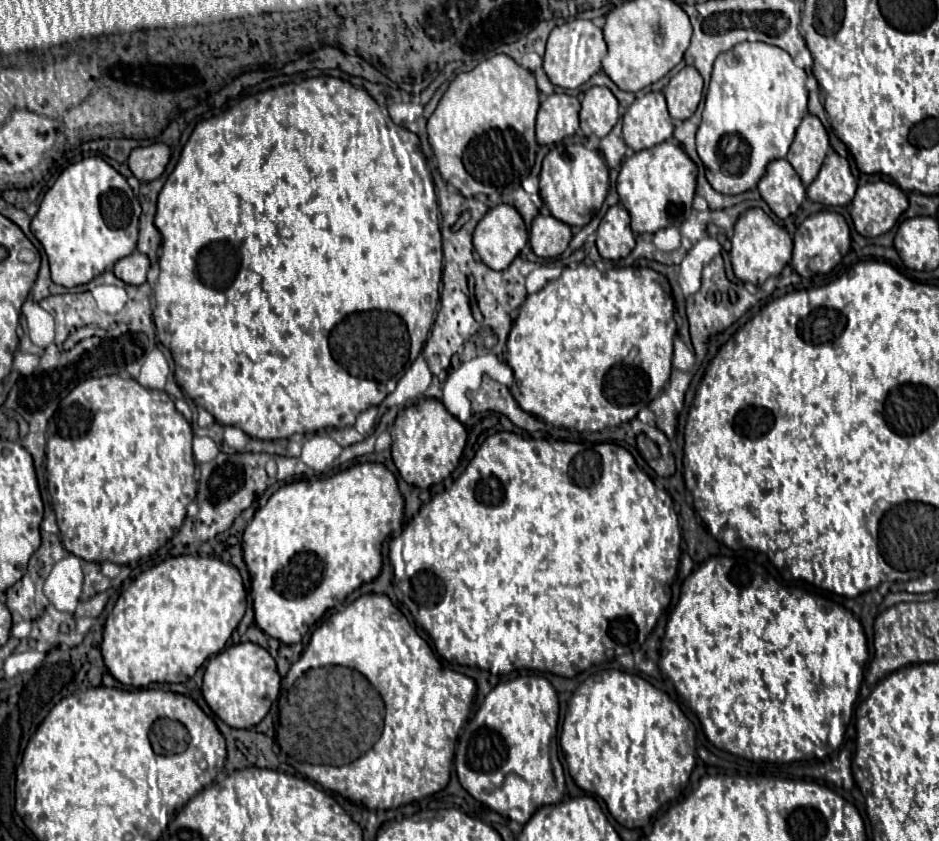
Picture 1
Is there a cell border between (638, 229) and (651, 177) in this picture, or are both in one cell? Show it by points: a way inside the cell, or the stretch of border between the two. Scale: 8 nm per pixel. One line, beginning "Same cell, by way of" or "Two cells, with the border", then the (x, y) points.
Same cell, by way of (636, 224), (651, 214), (659, 198)

